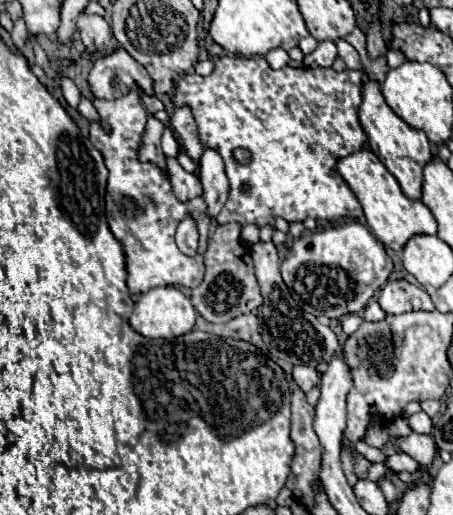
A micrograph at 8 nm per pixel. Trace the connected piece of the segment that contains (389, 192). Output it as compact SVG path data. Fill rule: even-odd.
M358 150L346 158L340 158L334 166L334 170L342 176L342 180L348 184L348 188L356 194L368 228L372 234L394 252L402 252L404 244L414 234L436 234L436 220L432 212L422 204L422 200L410 200L400 190L396 178L386 170L386 166L378 160L378 156L372 150Z

